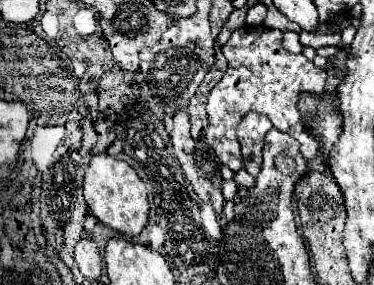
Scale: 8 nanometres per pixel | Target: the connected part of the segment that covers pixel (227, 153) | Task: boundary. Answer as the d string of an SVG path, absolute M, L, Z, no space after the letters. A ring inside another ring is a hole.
M244 26L238 32L232 34L232 38L222 46L222 54L228 60L228 70L222 76L220 82L212 88L208 96L208 130L204 140L212 146L216 156L224 166L238 172L242 169L242 152L240 142L236 137L236 129L240 120L252 110L258 114L264 114L272 120L274 128L294 136L302 146L302 156L306 160L316 158L320 144L316 142L310 128L306 128L306 120L302 112L298 110L300 94L308 92L314 96L324 96L326 86L326 70L316 68L310 60L306 60L302 54L288 54L282 48L282 32L280 30L268 30L264 26Z

